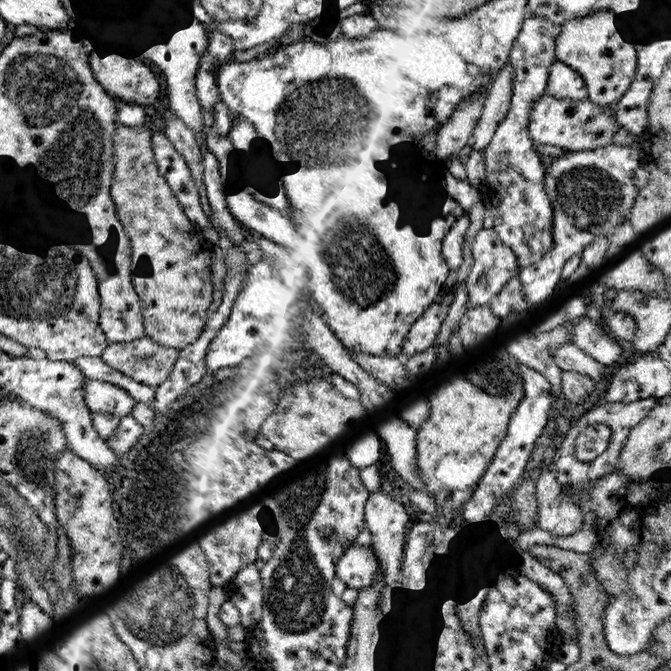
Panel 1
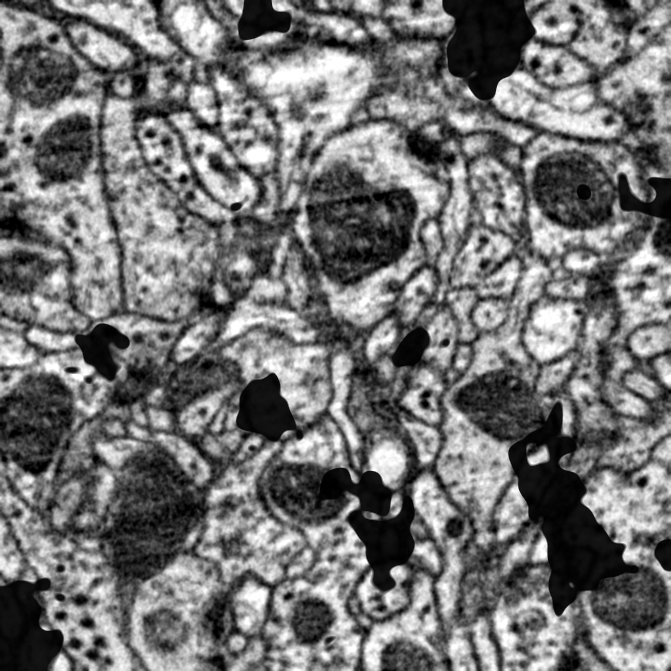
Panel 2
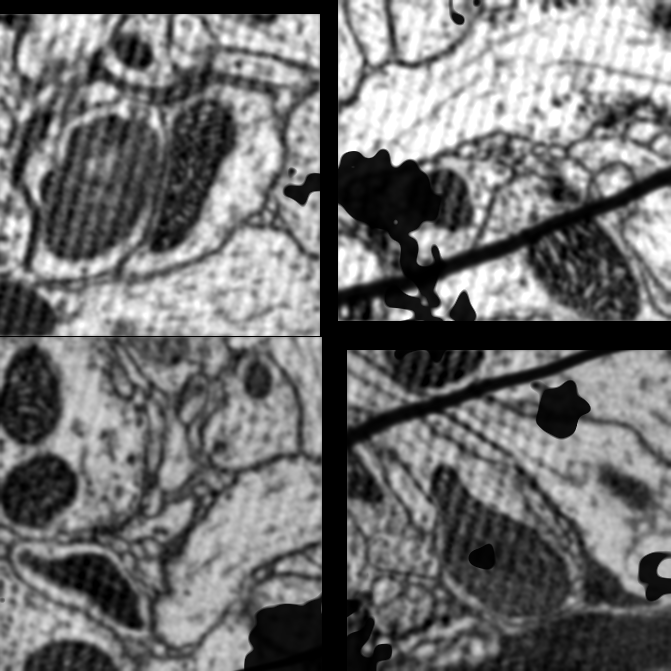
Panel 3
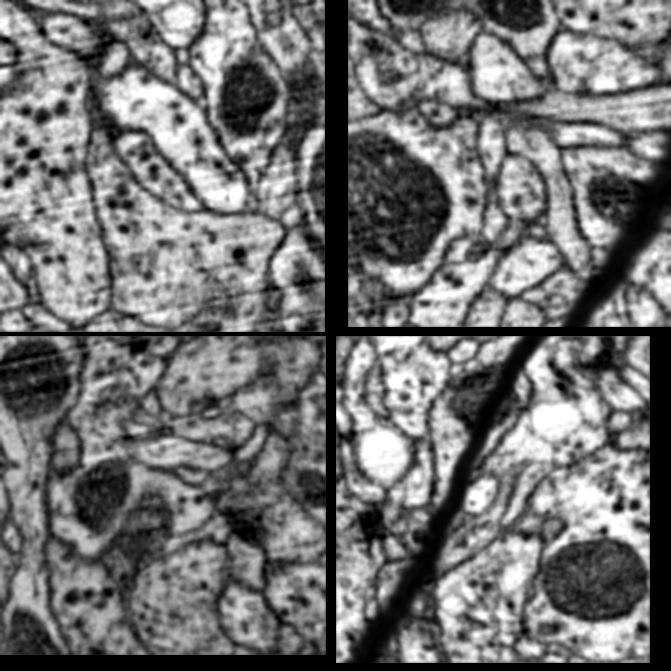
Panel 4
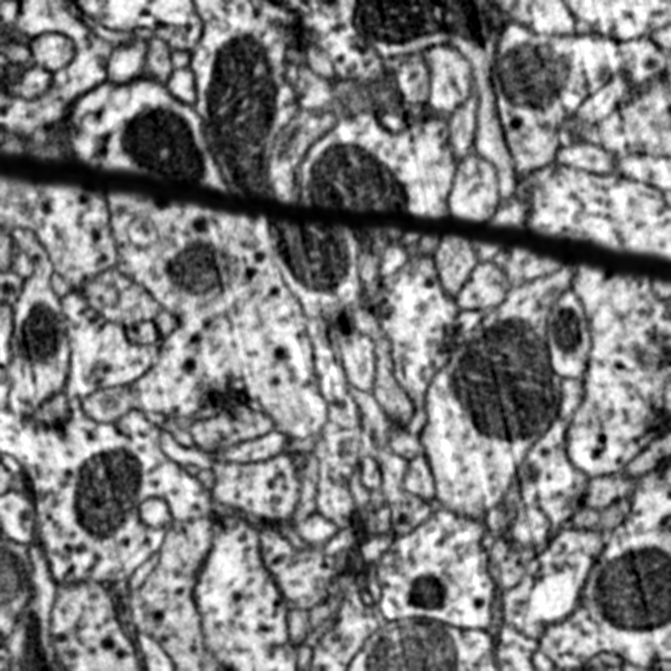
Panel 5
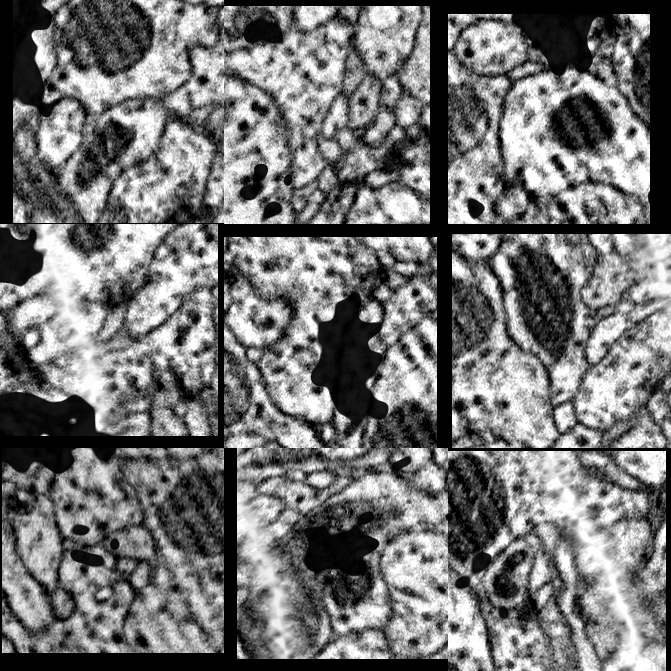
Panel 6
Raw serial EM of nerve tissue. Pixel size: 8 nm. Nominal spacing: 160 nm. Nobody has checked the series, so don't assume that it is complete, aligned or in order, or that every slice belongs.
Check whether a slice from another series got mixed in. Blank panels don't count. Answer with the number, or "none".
3

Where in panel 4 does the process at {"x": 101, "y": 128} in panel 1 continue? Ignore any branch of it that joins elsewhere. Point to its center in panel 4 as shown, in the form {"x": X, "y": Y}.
{"x": 19, "y": 178}

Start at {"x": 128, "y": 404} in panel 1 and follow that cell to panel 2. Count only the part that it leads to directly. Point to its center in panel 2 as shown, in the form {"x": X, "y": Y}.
{"x": 32, "y": 413}

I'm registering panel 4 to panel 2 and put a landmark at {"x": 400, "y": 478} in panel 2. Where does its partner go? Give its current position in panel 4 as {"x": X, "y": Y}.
{"x": 397, "y": 480}

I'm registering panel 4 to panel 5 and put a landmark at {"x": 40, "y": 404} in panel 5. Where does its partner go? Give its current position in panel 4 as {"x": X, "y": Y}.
{"x": 33, "y": 406}

